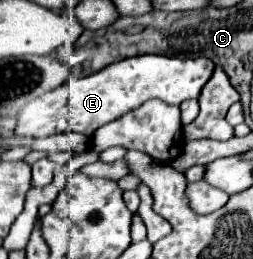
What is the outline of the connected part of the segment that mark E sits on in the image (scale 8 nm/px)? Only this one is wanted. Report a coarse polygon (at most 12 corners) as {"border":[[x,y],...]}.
{"border":[[206,57],[122,59],[30,101],[16,135],[90,137],[148,99],[180,105]]}

